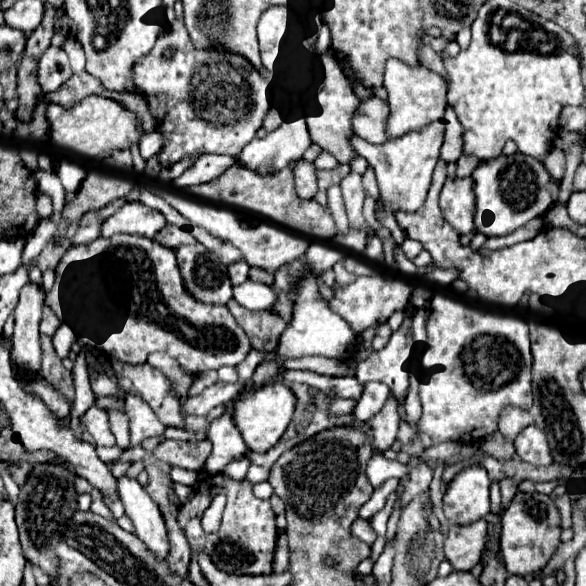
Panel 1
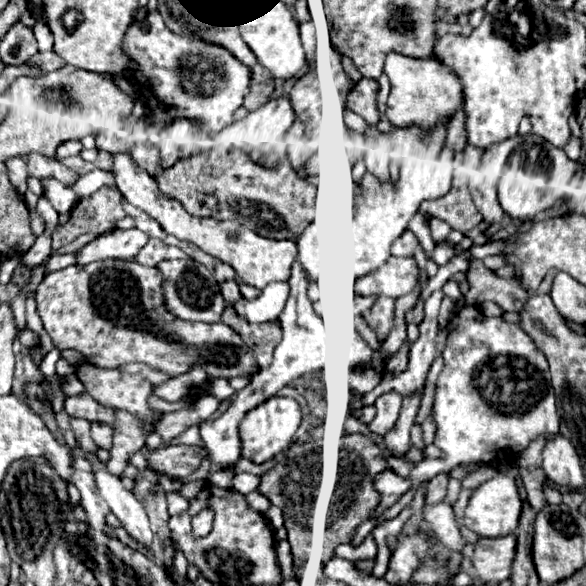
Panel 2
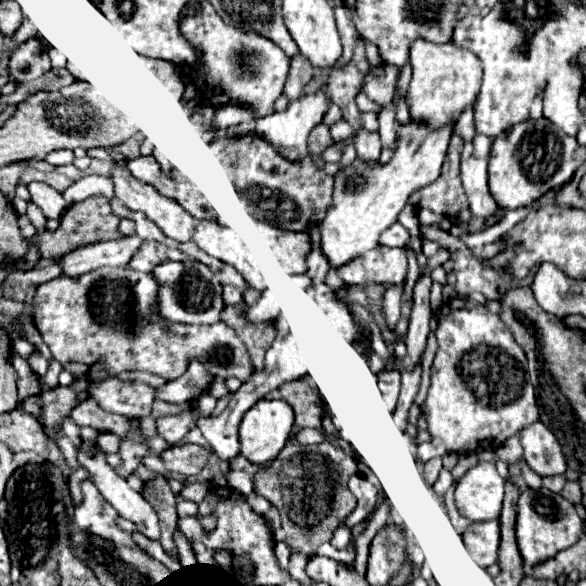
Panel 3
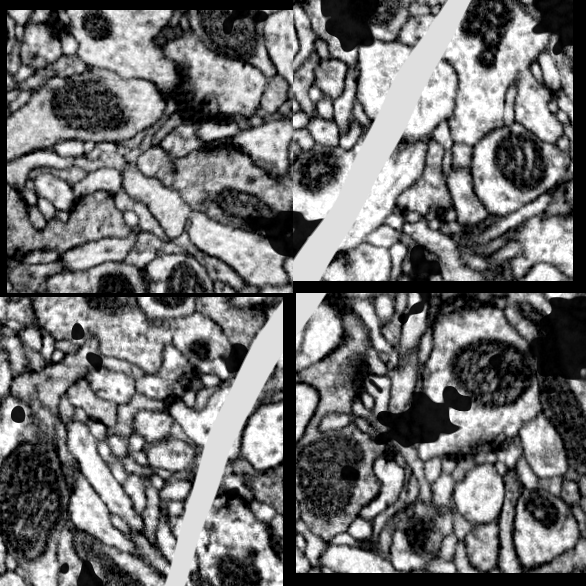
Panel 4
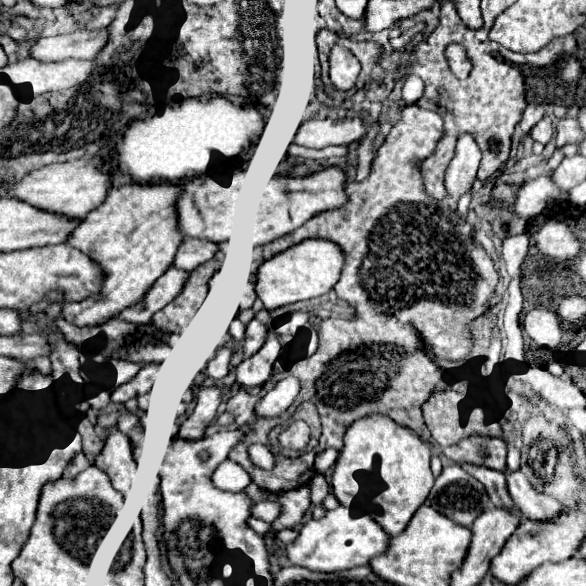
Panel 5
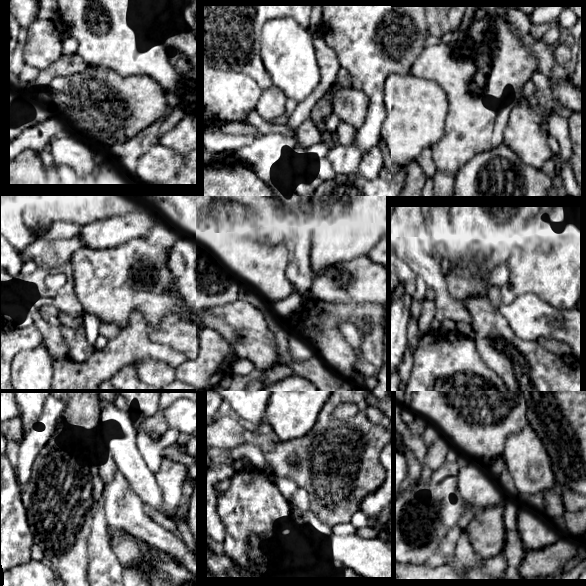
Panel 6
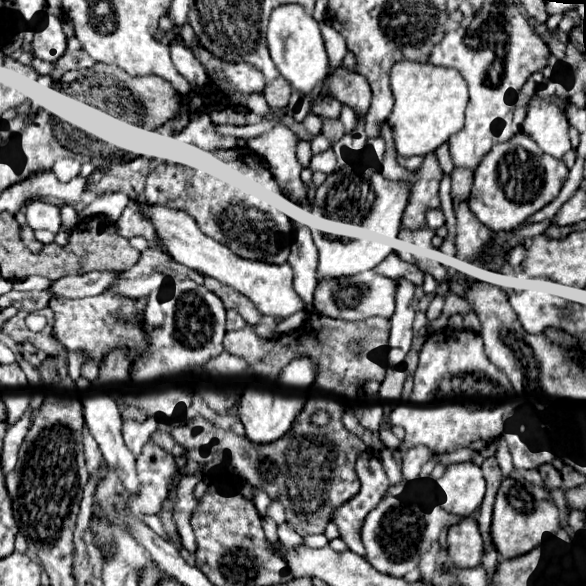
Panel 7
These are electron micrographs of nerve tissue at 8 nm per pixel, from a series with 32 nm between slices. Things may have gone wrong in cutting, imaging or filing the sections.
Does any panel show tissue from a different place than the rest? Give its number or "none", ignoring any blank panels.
5

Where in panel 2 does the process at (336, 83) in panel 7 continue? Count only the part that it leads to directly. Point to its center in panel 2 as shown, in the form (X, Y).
(362, 100)

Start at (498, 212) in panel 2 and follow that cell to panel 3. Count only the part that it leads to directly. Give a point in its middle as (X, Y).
(474, 173)

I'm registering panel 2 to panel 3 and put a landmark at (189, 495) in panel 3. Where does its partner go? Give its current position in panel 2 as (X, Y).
(182, 495)

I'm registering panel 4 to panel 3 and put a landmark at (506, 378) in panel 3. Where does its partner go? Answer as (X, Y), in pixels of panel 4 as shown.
(510, 373)

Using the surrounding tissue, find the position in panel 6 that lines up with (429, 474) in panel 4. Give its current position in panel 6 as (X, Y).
(432, 462)

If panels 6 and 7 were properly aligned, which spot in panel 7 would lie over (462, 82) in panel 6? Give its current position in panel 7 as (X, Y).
(481, 70)

